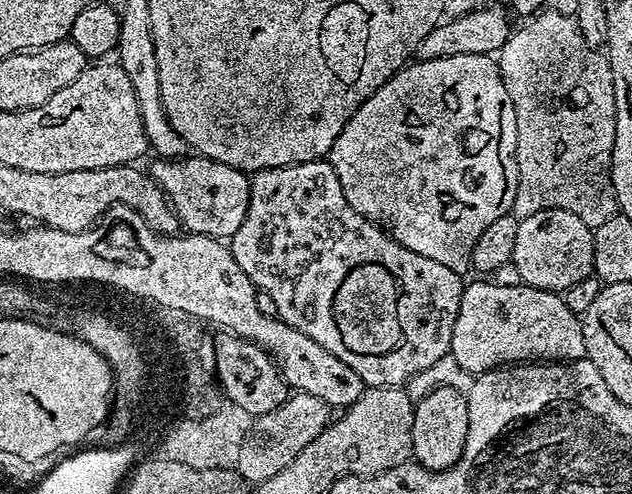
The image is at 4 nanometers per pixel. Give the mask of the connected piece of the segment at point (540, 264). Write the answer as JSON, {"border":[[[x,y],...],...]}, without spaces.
{"border":[[[544,209],[518,219],[513,263],[527,287],[561,293],[594,270],[594,233],[568,209]]]}

